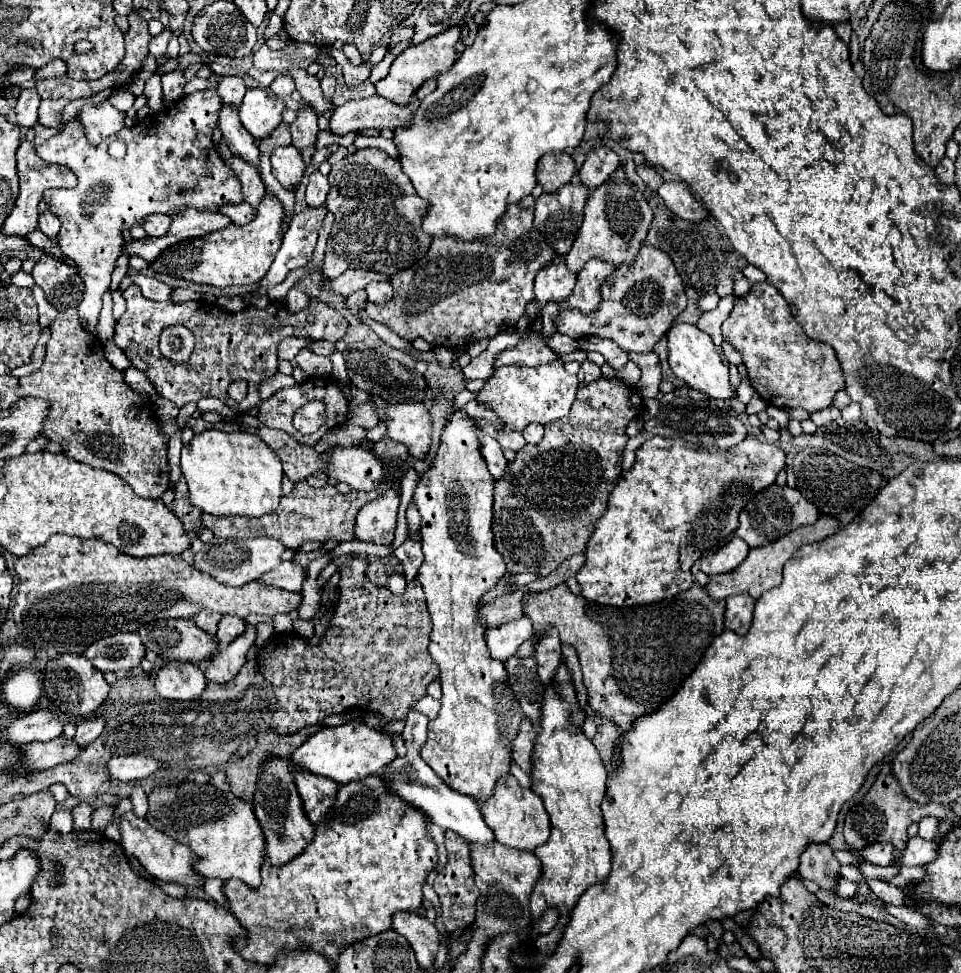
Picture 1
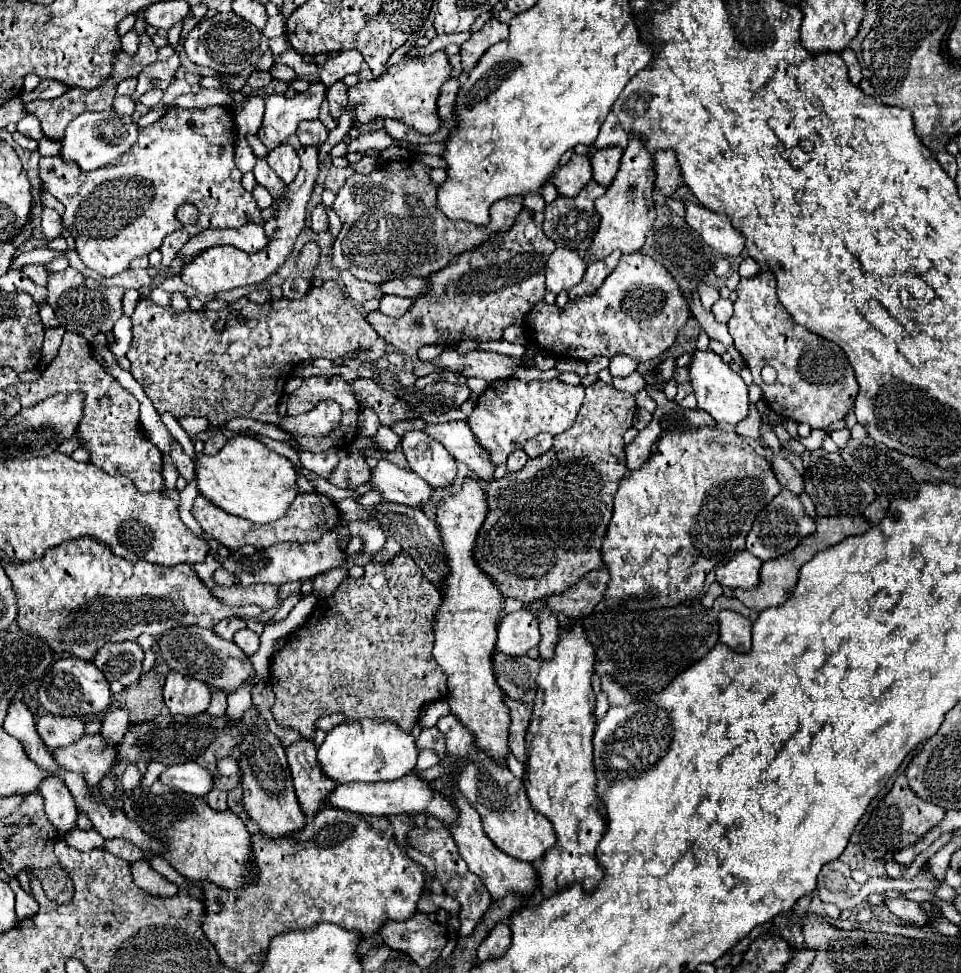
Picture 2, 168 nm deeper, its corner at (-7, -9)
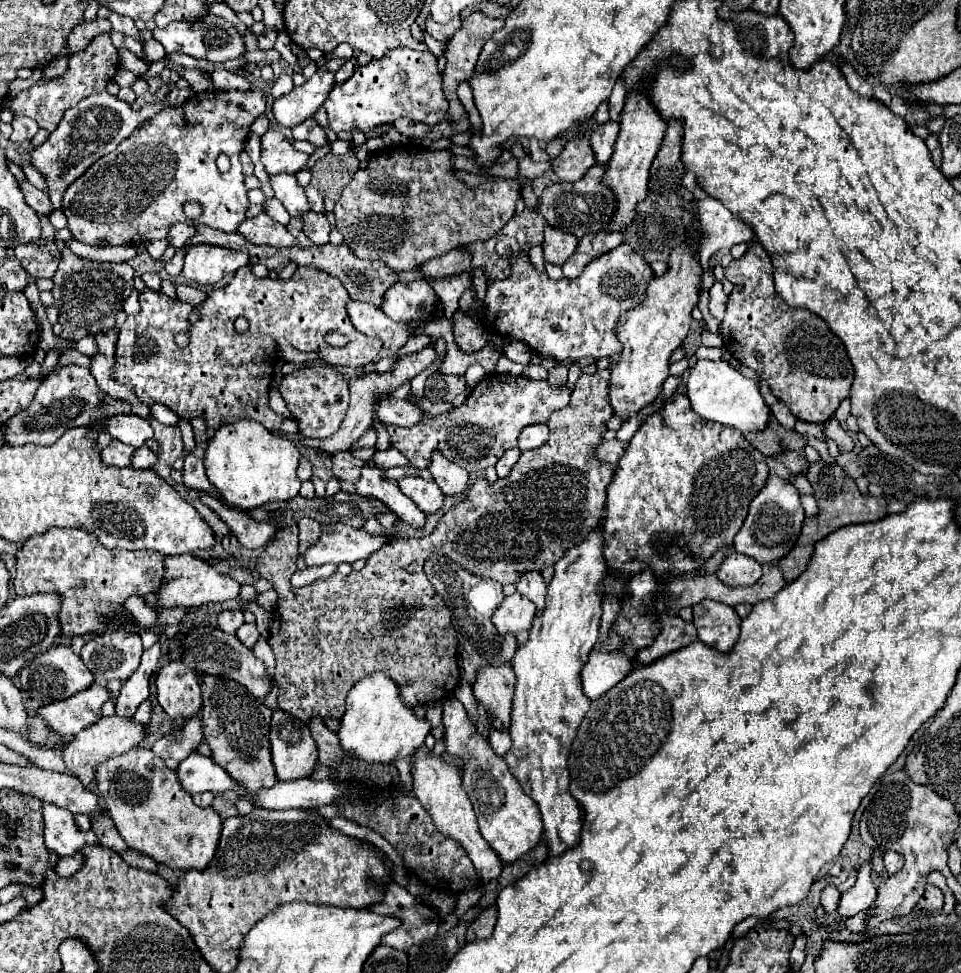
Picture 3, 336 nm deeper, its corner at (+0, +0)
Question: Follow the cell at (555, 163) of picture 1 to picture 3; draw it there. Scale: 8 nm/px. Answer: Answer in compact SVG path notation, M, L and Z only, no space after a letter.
M589 138L571 140L563 152L553 160L553 172L561 182L577 182L595 164Z

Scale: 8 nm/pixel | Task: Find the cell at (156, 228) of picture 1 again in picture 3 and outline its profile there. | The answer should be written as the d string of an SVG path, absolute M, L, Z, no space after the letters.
M173 224L173 228L169 230L169 236L167 236L169 246L181 248L185 244L185 240L191 238L193 234L195 234L195 226L191 226L191 224Z

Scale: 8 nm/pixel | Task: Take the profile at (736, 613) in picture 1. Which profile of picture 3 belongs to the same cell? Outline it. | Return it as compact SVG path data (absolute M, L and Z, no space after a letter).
M703 600L693 606L693 624L697 628L699 640L719 652L729 652L739 638L741 618L727 604Z

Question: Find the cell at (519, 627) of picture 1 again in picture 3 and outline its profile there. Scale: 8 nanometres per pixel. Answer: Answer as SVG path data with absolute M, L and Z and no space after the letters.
M519 592L507 596L501 606L493 614L493 624L497 632L503 634L517 634L523 630L529 630L533 626L535 618L535 604L521 596Z

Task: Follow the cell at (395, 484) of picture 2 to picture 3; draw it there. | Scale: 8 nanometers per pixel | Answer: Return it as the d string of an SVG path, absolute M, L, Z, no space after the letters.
M403 476L397 482L401 492L409 496L425 514L437 512L441 508L443 492L433 480L425 480L421 476Z

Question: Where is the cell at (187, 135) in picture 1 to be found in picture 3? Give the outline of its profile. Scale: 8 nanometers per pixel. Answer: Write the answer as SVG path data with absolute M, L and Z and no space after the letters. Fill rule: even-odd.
M253 88L247 92L241 90L207 90L201 94L193 94L189 102L183 106L169 106L155 114L151 120L145 120L133 136L125 138L115 152L103 156L85 170L65 192L61 204L67 216L67 228L73 238L83 244L93 246L123 246L123 244L145 244L153 240L167 238L169 228L175 222L191 222L195 226L207 224L211 228L219 228L223 232L235 232L237 226L247 218L249 198L243 186L243 172L239 162L239 152L243 150L245 138L249 136L249 126L253 120L265 112L265 96L261 90ZM225 152L231 160L231 170L221 174L215 166L217 156ZM185 202L199 202L203 214L199 220L189 220L183 214Z

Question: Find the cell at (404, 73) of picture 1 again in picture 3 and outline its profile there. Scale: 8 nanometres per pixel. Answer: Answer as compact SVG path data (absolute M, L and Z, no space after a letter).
M411 48L389 50L381 60L371 60L367 66L357 68L347 82L333 88L323 106L333 132L351 132L353 128L369 132L377 124L391 124L401 116L433 126L445 118L449 108L441 90L437 58L429 50L417 52Z

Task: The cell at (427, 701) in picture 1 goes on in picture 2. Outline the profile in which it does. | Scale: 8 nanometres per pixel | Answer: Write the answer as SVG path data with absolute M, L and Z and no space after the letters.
M454 715L442 717L438 721L438 729L446 737L448 757L452 757L454 761L462 765L458 775L458 787L464 793L464 797L470 801L470 805L480 813L484 831L490 837L490 841L500 851L504 851L506 855L514 859L520 859L526 863L542 859L544 853L556 843L556 835L550 821L530 807L522 779L516 779L508 771L508 767L500 765L484 749L478 749L474 745L474 735L458 721L458 717Z

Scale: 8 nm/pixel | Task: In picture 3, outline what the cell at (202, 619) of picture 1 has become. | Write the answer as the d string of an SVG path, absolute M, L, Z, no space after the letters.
M223 610L219 616L217 616L217 622L219 622L219 628L227 634L235 634L235 630L243 624L243 612L241 610Z

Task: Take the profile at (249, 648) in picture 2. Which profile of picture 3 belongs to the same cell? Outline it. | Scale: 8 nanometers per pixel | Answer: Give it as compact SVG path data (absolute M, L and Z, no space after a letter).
M243 624L243 626L235 632L235 636L237 636L247 648L253 648L253 644L255 644L257 638L259 638L259 632L257 632L255 624Z

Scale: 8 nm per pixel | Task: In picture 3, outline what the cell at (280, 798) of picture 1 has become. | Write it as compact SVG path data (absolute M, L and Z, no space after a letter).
M203 676L203 740L213 750L213 760L237 780L245 784L249 792L259 792L269 784L277 782L273 772L271 748L269 748L269 720L273 710L269 710L261 700L249 696L249 692L227 678Z

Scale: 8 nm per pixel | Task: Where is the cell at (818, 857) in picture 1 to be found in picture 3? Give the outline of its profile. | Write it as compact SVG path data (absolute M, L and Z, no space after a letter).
M827 886L821 890L821 906L825 908L827 914L837 912L837 900L841 898L841 892L837 890L837 886Z

